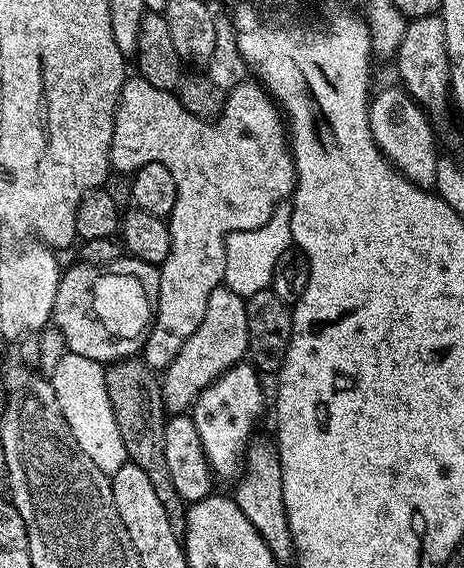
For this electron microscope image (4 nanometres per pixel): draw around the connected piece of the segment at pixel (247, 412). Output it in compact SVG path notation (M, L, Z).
M252 364L236 365L211 382L191 406L191 416L203 442L203 451L218 478L236 478L242 472L243 454L254 440L253 428L265 413L265 389L261 380L262 374Z

